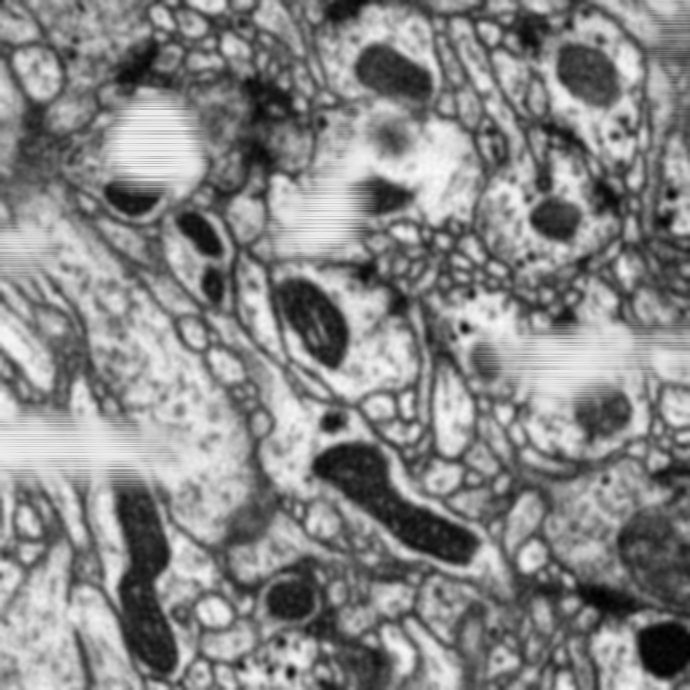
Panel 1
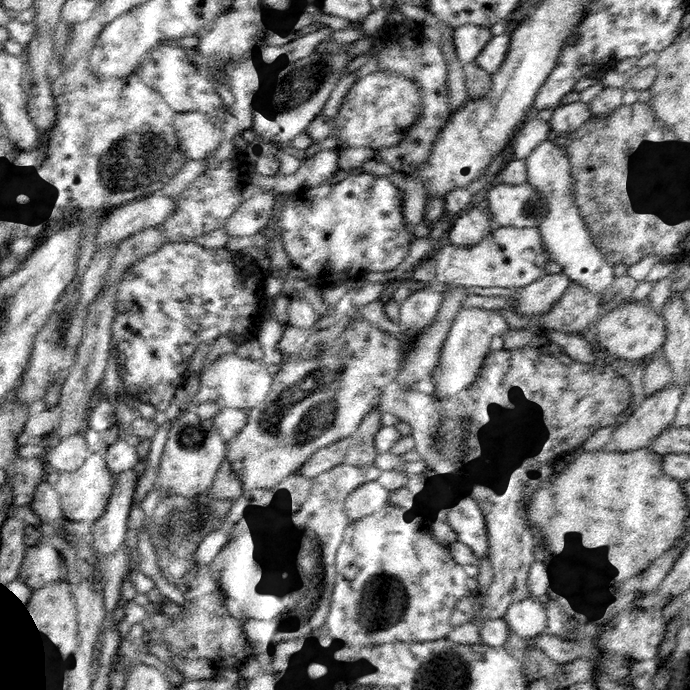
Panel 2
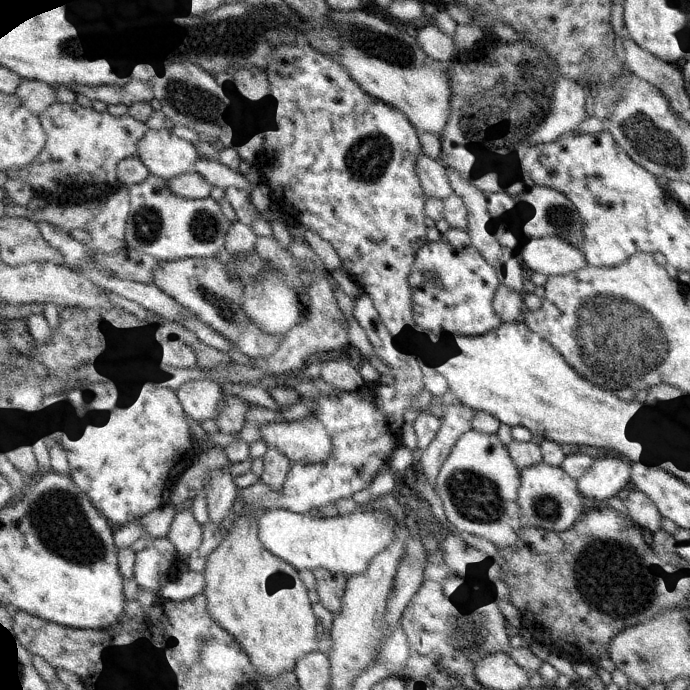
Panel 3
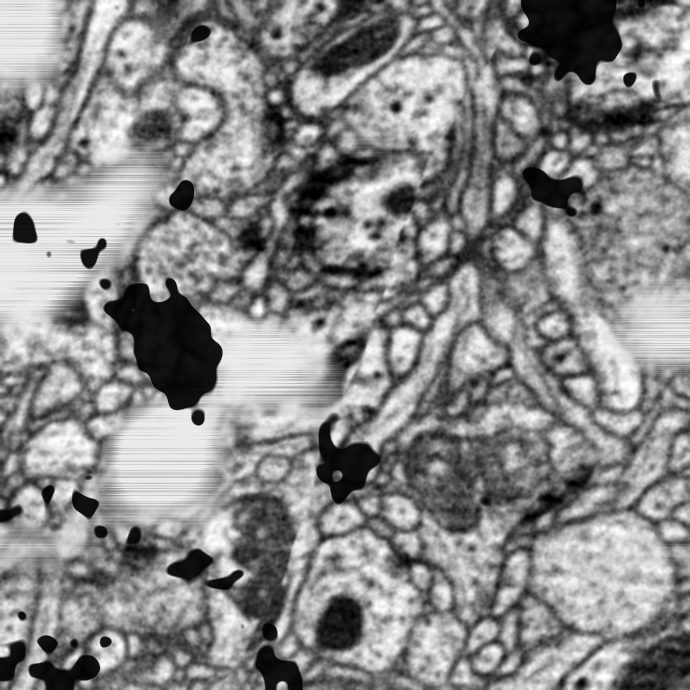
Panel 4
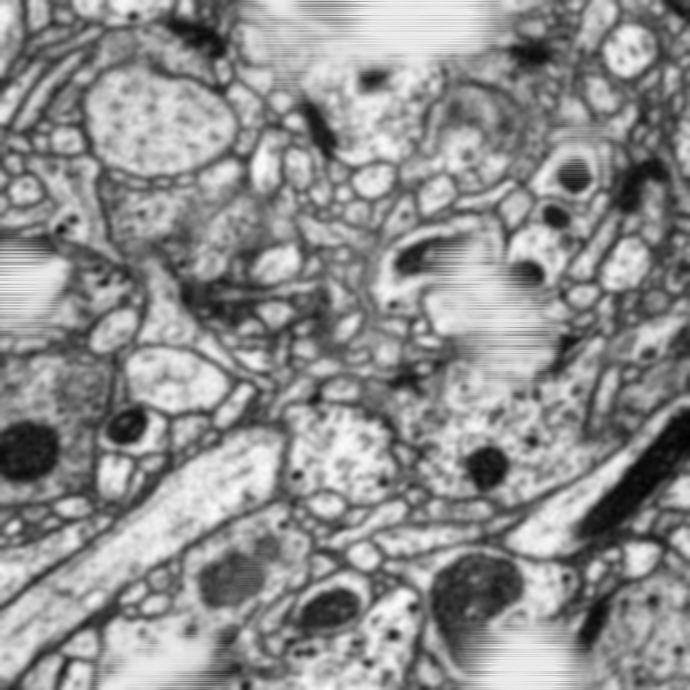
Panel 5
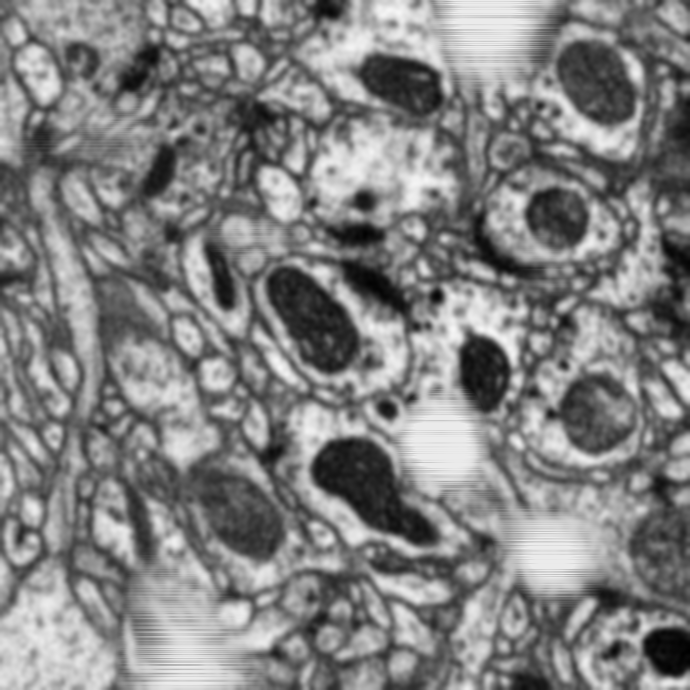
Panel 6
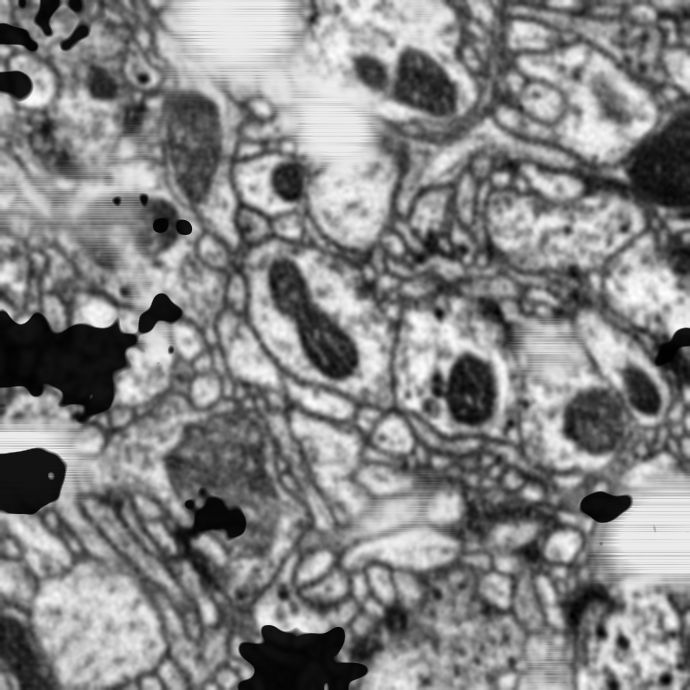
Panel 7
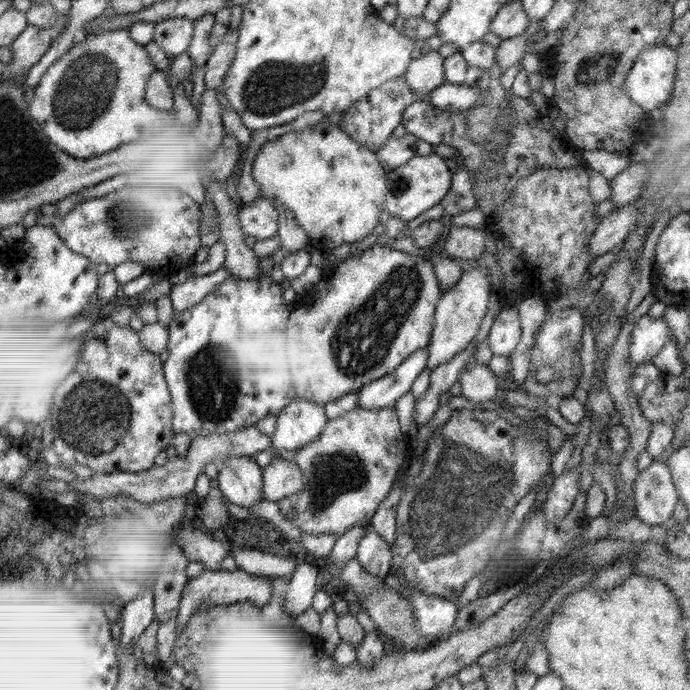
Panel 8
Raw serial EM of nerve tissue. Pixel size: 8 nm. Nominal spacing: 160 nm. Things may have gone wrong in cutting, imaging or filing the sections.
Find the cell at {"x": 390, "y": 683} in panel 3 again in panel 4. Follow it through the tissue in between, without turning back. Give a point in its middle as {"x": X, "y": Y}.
{"x": 657, "y": 504}

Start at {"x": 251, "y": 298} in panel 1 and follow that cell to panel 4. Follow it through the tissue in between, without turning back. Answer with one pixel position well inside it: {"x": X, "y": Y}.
{"x": 405, "y": 340}

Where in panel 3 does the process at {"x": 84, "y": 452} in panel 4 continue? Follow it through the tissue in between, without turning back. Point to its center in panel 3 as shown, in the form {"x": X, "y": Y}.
{"x": 162, "y": 155}

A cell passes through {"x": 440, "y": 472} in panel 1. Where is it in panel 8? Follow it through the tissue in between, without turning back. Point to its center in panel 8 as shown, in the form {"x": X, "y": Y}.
{"x": 283, "y": 478}

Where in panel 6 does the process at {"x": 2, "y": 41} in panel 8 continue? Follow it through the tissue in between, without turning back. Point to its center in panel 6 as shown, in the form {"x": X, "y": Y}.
{"x": 672, "y": 12}

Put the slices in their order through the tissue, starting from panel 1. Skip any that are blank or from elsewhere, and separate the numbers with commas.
1, 6, 8, 7, 4, 2, 5, 3

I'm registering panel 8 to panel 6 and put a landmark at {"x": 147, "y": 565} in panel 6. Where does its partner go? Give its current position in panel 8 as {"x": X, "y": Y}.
{"x": 542, "y": 565}

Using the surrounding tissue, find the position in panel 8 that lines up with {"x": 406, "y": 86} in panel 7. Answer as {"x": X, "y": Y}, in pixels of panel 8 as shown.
{"x": 283, "y": 86}

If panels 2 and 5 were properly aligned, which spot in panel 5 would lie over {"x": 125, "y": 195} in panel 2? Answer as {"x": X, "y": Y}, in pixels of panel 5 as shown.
{"x": 508, "y": 555}

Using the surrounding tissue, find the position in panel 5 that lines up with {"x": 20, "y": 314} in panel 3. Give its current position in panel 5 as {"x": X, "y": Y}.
{"x": 540, "y": 66}

